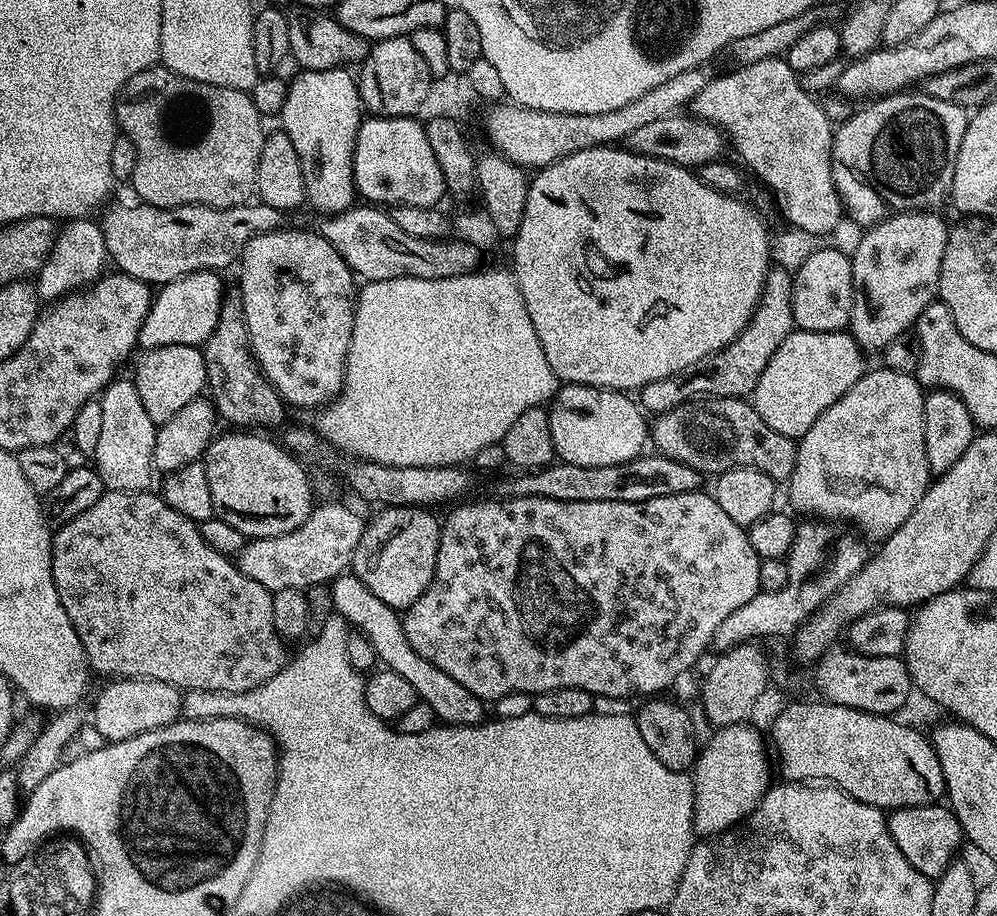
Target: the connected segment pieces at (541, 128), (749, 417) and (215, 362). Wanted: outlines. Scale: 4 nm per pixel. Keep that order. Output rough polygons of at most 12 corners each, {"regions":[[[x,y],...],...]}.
{"regions":[[[682,70],[606,114],[558,114],[500,102],[489,145],[539,170],[615,145],[687,109],[709,83]],[[739,396],[659,413],[650,444],[701,474],[791,478],[797,441]],[[238,286],[202,345],[216,411],[244,430],[285,423],[252,352]]]}

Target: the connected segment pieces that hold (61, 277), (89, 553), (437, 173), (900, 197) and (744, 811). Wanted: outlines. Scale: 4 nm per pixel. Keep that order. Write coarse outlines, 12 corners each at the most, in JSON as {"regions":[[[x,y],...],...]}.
{"regions":[[[75,217],[36,275],[55,301],[94,284],[110,258],[104,229]],[[163,495],[52,538],[93,673],[245,692],[273,593]],[[361,119],[352,155],[372,206],[446,196],[424,124]],[[903,90],[835,129],[834,186],[871,226],[949,199],[969,113]],[[745,722],[715,729],[690,775],[701,837],[737,827],[773,783]]]}

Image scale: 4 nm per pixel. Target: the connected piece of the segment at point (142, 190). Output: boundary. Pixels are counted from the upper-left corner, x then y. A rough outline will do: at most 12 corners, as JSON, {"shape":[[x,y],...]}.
{"shape":[[153,66],[116,98],[155,208],[249,203],[247,91]]}

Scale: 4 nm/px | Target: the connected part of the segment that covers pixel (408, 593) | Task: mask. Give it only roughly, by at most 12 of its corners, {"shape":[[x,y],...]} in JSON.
{"shape":[[386,508],[364,525],[351,571],[406,610],[432,584],[441,521]]}

